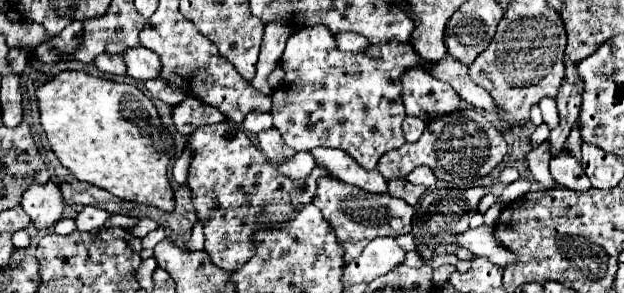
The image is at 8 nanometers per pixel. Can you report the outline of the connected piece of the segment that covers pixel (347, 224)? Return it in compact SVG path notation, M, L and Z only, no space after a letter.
M321 178L315 194L315 206L323 212L327 222L333 226L337 238L345 246L345 262L353 262L359 258L361 250L379 236L401 236L409 234L413 220L417 216L413 206L407 202L399 202L399 198L391 198L389 194L367 194L357 186L347 186L337 178Z

